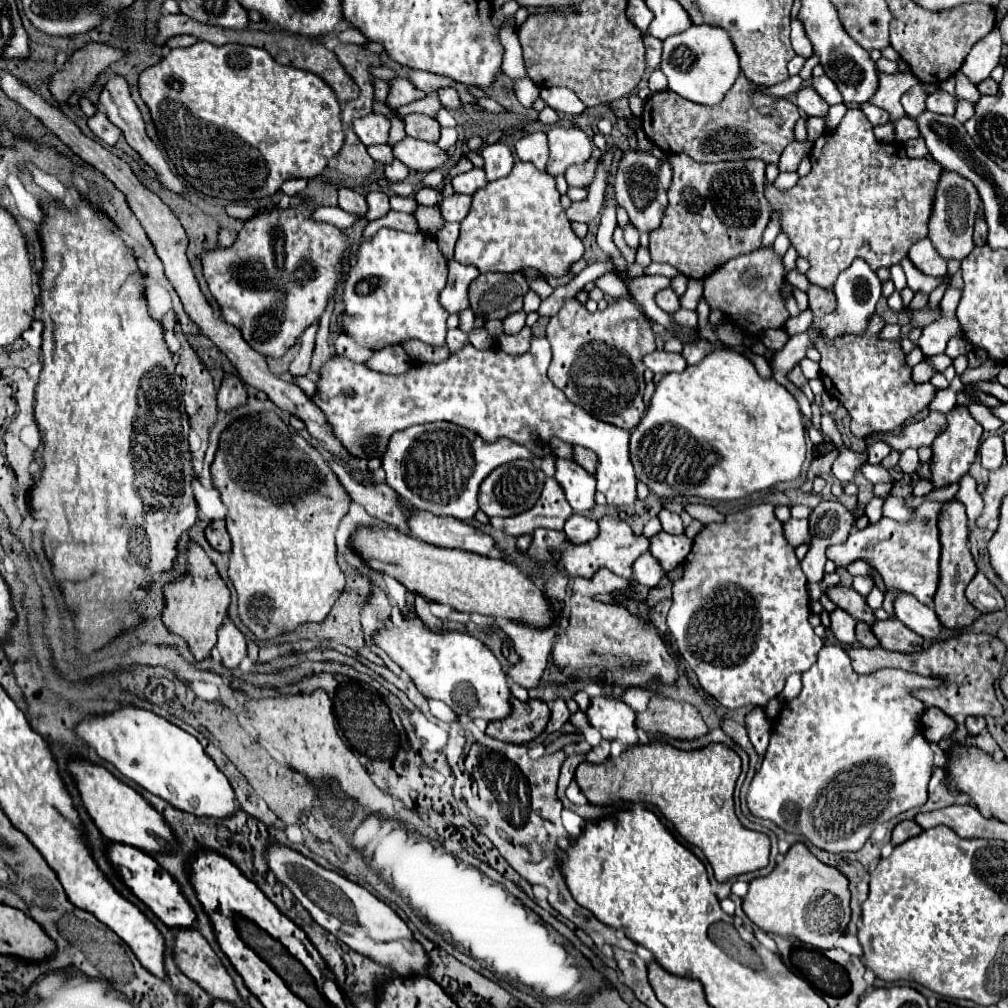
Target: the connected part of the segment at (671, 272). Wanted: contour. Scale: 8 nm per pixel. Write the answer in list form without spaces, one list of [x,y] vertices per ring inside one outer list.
[[[652,262],[645,268],[646,275],[663,275],[669,279],[672,279],[679,275],[679,271],[669,264],[661,264]]]

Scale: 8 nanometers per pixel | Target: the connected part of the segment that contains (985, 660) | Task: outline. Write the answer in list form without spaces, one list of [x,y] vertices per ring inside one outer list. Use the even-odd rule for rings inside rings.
[[[963,633],[961,637],[949,637],[943,641],[931,643],[927,649],[919,653],[893,653],[885,651],[883,647],[849,647],[845,653],[851,659],[851,665],[857,673],[873,673],[883,667],[899,667],[905,671],[913,671],[919,675],[935,675],[935,677],[949,677],[949,685],[945,689],[919,689],[917,697],[925,701],[925,705],[939,707],[949,717],[969,717],[969,715],[991,715],[1001,717],[1003,707],[995,695],[995,679],[1003,667],[1005,659],[1005,645],[995,635],[989,633]]]

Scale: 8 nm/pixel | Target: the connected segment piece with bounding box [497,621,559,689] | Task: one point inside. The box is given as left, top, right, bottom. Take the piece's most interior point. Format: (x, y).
(534, 645)

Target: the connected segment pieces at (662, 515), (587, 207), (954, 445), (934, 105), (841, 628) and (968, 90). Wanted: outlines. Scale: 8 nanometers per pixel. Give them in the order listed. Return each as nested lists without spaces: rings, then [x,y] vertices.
[[[661,509],[657,517],[659,517],[661,525],[663,525],[663,531],[667,531],[667,533],[683,533],[683,523],[681,523],[681,517],[677,513]]]
[[[599,161],[597,169],[595,169],[595,179],[589,187],[589,195],[585,201],[575,201],[571,203],[571,207],[565,211],[567,219],[573,223],[591,223],[597,219],[597,213],[603,205],[603,197],[605,197],[605,181],[607,181],[607,169],[603,165],[603,161]]]
[[[957,405],[951,413],[947,413],[947,427],[937,435],[937,439],[931,445],[933,457],[929,461],[929,467],[931,467],[931,483],[935,489],[945,489],[961,481],[961,477],[969,471],[971,463],[975,461],[981,435],[983,427],[973,419],[973,415],[965,405]]]
[[[941,91],[929,95],[927,101],[925,101],[927,111],[939,113],[939,115],[953,115],[955,113],[955,103],[957,103],[955,97],[949,97],[947,93],[941,93]]]
[[[835,609],[831,613],[831,625],[829,625],[829,631],[833,633],[833,637],[839,641],[839,643],[845,643],[845,645],[853,645],[857,639],[855,639],[855,625],[857,621],[845,613],[843,609]]]
[[[961,71],[955,75],[955,81],[957,81],[957,97],[959,99],[969,99],[969,101],[979,101],[979,97],[981,97],[981,93],[977,91],[977,87],[975,87],[975,83],[971,83]]]

